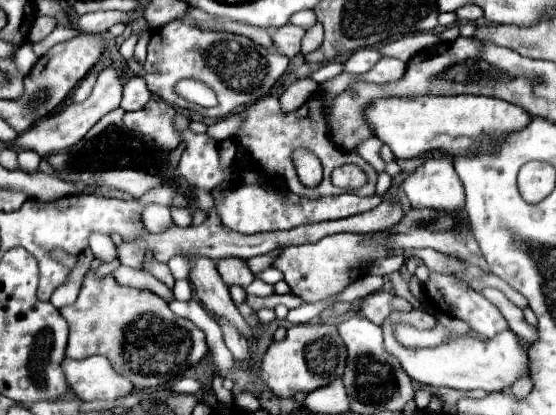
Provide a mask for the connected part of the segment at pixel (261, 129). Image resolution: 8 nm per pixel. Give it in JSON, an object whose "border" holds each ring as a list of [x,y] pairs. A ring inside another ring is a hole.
{"border":[[[380,58],[376,62],[376,66],[362,74],[362,76],[350,76],[350,74],[340,74],[328,82],[322,84],[322,94],[318,96],[312,96],[304,106],[300,106],[298,110],[294,112],[282,112],[280,110],[280,104],[278,104],[278,98],[276,96],[264,96],[260,98],[254,106],[246,108],[246,122],[244,126],[236,132],[234,140],[236,144],[244,144],[250,148],[250,154],[252,154],[252,160],[270,176],[282,176],[286,178],[286,184],[288,188],[298,194],[298,196],[308,196],[308,198],[320,198],[320,196],[328,196],[328,194],[340,194],[340,188],[336,188],[332,182],[330,182],[330,174],[334,168],[338,166],[344,166],[344,164],[356,164],[362,168],[362,172],[366,172],[368,176],[368,182],[354,193],[358,196],[366,197],[370,194],[374,194],[374,184],[377,182],[378,173],[364,158],[360,158],[354,150],[352,152],[346,152],[346,150],[340,150],[336,148],[332,142],[330,142],[330,136],[328,136],[328,108],[332,104],[332,98],[336,94],[340,94],[340,90],[346,90],[352,82],[356,80],[366,80],[366,82],[374,82],[374,84],[384,84],[384,82],[392,82],[392,80],[398,80],[406,70],[406,64],[402,60],[396,60],[396,58]],[[298,148],[304,148],[304,150],[310,150],[312,154],[316,154],[324,166],[324,180],[320,182],[320,188],[314,188],[314,190],[308,190],[304,186],[298,184],[296,180],[296,172],[292,170],[292,152],[298,150]]]}

